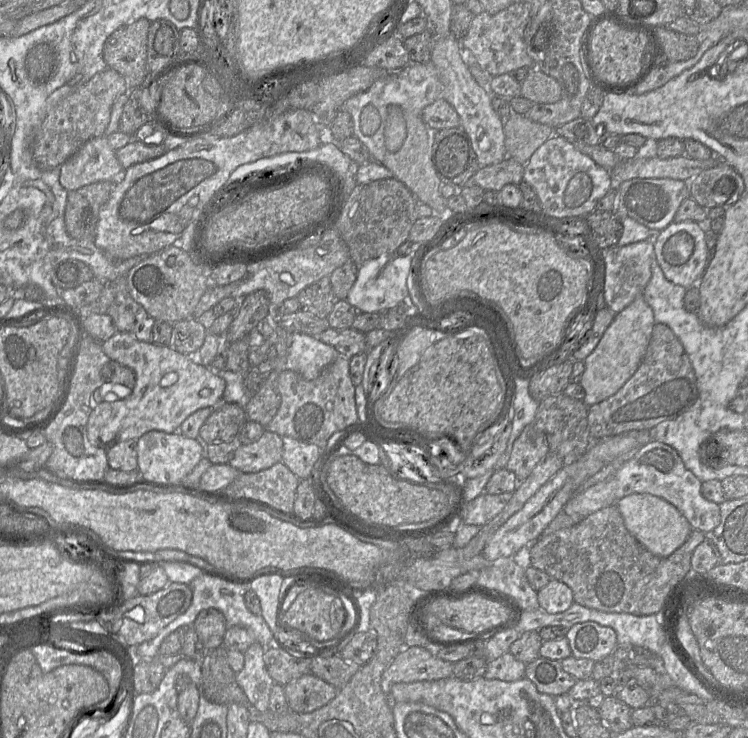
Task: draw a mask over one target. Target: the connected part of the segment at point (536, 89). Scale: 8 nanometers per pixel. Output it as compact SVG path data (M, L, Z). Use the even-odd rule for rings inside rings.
M534 65L525 80L520 83L521 96L533 103L555 103L561 98L561 87L558 81Z

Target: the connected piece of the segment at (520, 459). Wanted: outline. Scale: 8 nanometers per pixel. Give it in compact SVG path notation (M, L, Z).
M534 420L533 423L523 429L520 436L515 440L506 468L515 474L518 482L524 481L548 452L549 444L546 435L536 427Z

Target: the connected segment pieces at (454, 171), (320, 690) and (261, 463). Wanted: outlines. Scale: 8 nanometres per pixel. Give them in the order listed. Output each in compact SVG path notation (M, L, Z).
M459 126L435 132L432 162L441 183L465 186L480 166L470 137Z
M311 672L284 688L289 709L296 713L309 713L325 706L336 697L339 690Z
M265 430L256 442L242 444L228 464L241 473L256 473L281 462L282 455L282 437Z

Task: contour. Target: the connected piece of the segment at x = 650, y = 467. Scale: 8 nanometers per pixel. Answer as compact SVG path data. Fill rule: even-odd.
M650 441L640 447L633 458L628 460L610 479L575 493L563 508L569 516L582 516L582 520L596 511L616 504L620 499L634 493L649 493L660 497L673 506L688 520L693 529L709 532L721 522L720 505L702 495L700 481L684 465L673 447L661 442Z

